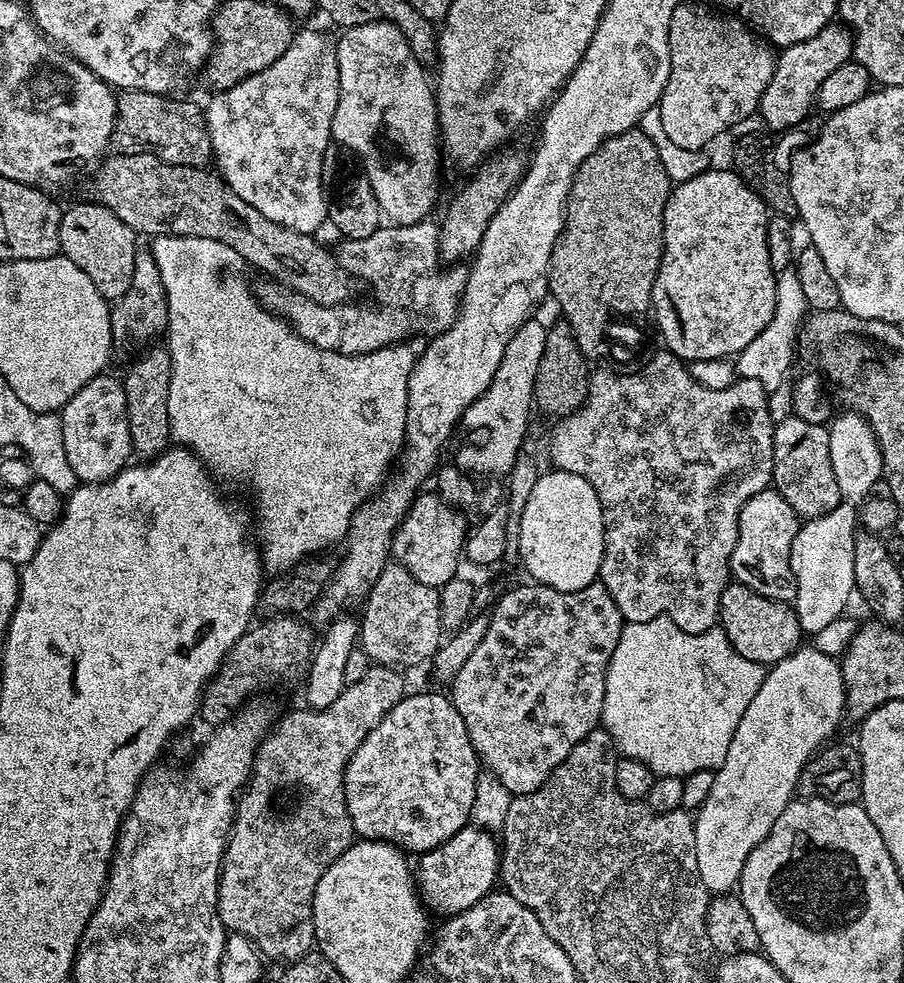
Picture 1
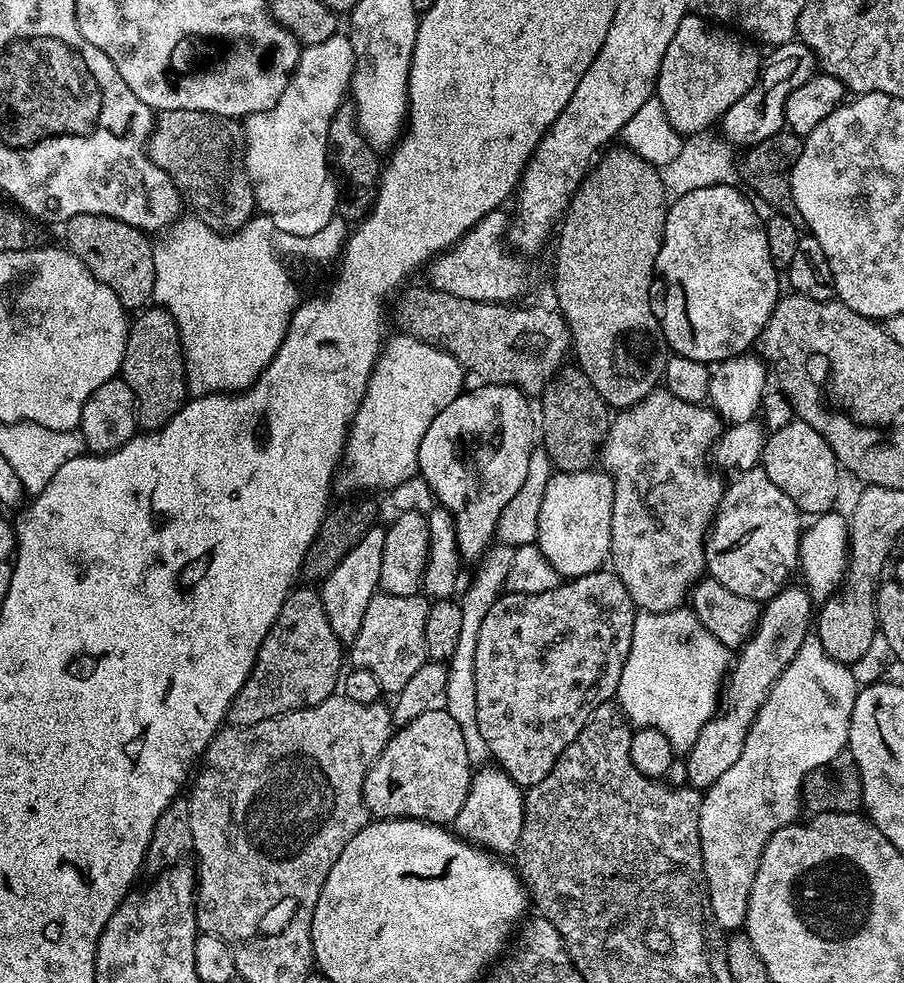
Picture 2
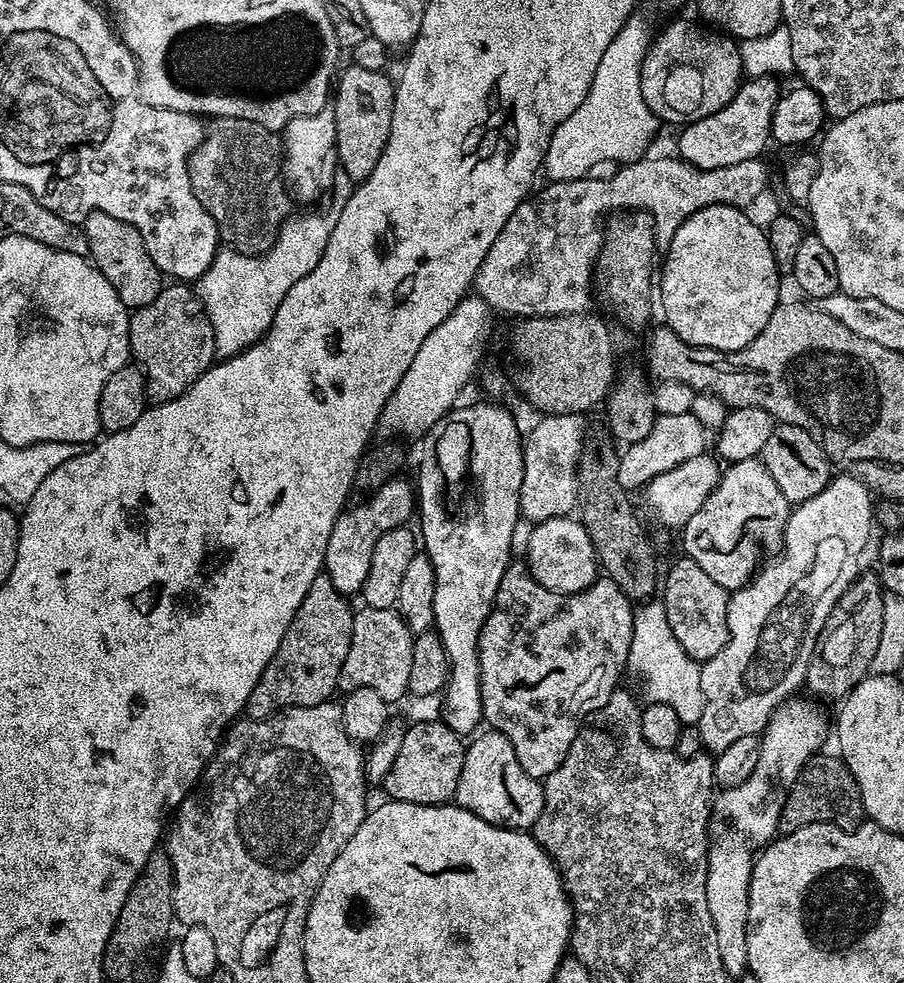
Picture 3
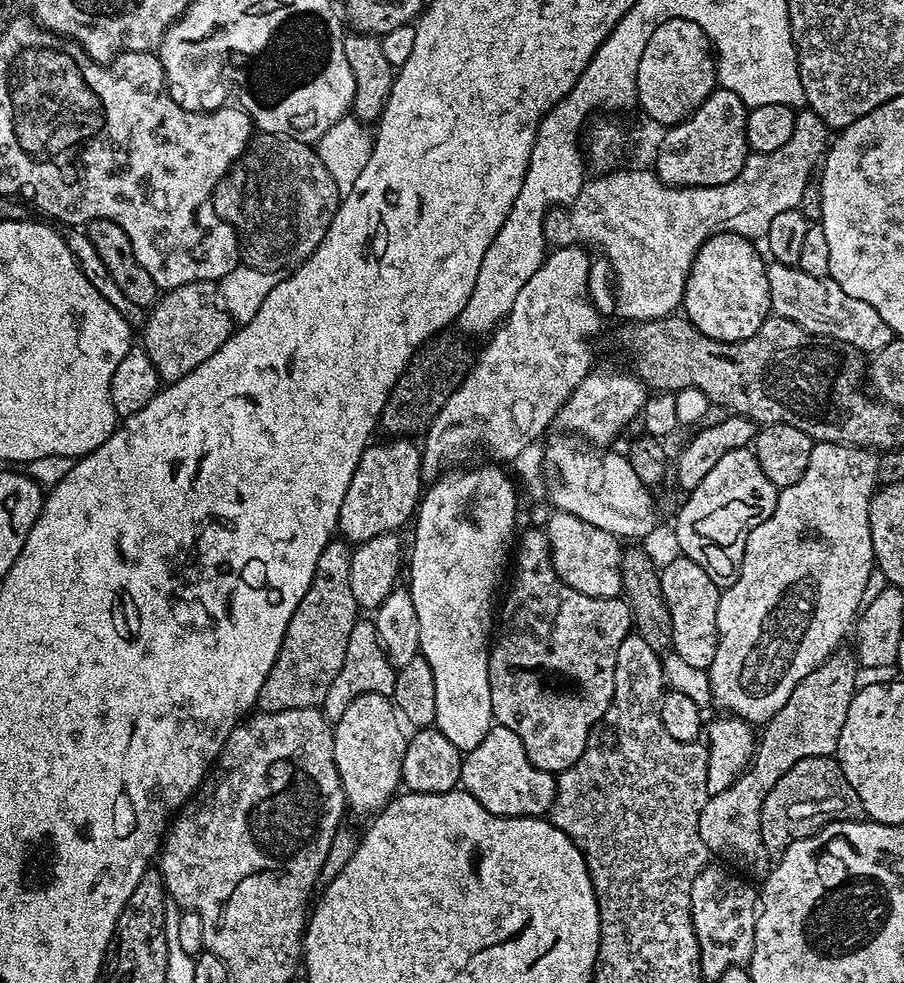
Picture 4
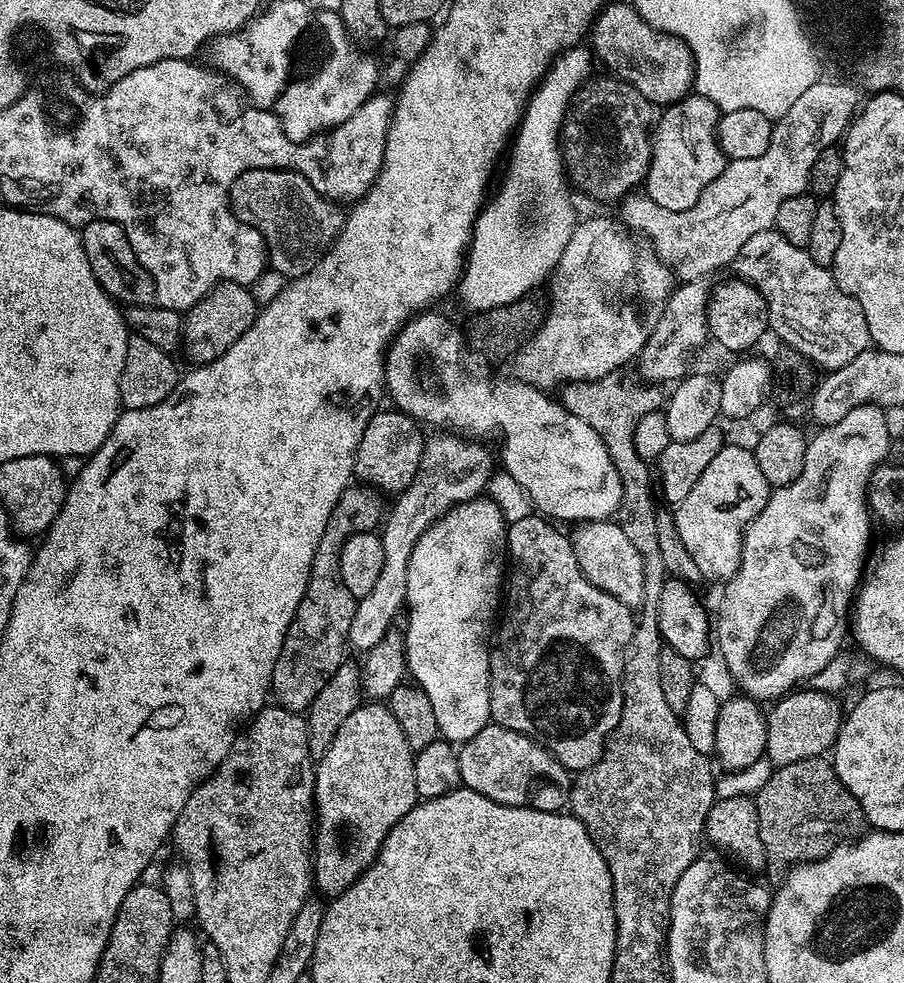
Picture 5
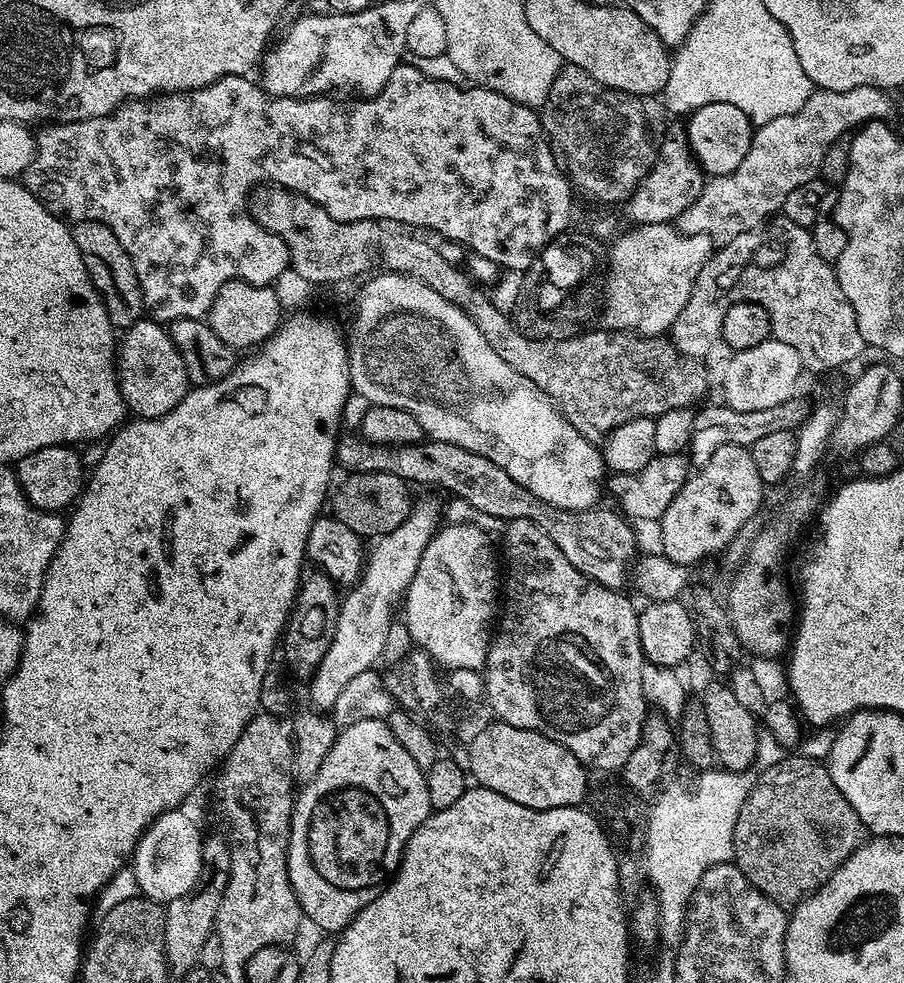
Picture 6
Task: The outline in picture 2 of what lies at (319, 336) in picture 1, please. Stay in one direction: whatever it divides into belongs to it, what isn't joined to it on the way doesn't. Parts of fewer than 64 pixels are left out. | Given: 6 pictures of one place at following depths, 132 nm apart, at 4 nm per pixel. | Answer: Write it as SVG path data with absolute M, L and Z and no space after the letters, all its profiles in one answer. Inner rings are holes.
M497 210L483 216L459 242L431 261L427 269L431 287L474 302L519 301L516 299L528 288L528 268L524 265L525 257L510 247L506 239L509 232L509 213L507 216L504 210Z

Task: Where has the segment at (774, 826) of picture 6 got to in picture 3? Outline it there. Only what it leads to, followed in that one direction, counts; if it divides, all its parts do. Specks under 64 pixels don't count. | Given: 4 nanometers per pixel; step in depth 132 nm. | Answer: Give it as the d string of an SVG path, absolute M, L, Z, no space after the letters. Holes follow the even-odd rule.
M824 755L811 756L802 766L794 786L788 791L780 815L780 828L784 832L793 832L807 824L837 824L842 830L852 832L865 823L862 794L854 774L844 765L839 755Z

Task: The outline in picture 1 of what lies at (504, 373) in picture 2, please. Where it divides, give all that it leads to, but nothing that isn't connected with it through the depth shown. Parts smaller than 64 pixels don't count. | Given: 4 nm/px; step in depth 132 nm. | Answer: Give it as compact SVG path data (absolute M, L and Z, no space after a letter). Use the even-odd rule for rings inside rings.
M145 152L115 155L109 155L91 177L91 199L118 214L133 232L145 232L148 238L214 238L216 244L225 244L237 252L245 265L253 264L258 271L265 272L265 277L314 302L334 306L353 299L353 277L315 235L270 222L262 210L254 210L250 202L242 202L215 171L162 162L162 158Z

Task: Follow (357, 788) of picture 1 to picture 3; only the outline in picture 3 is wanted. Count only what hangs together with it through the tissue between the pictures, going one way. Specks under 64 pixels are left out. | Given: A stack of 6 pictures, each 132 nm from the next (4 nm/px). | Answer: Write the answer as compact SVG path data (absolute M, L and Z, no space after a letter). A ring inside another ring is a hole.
M424 720L405 731L398 756L382 783L382 788L388 791L387 799L415 804L446 804L455 797L466 744L448 724L436 720Z

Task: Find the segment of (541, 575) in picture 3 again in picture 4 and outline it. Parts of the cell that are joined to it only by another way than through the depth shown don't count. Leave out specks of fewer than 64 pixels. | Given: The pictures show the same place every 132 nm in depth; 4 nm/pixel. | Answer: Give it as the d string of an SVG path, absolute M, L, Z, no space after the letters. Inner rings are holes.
M562 510L553 511L544 529L548 536L548 545L551 546L555 572L571 589L591 597L617 597L623 591L622 546L616 536Z

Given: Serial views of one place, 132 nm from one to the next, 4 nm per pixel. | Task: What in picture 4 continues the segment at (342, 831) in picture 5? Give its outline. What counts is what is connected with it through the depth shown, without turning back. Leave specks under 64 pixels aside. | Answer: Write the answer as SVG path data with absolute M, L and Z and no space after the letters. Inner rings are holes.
M362 694L334 721L334 766L342 782L344 803L356 812L375 814L389 804L401 787L402 758L408 745L395 704L382 694Z

